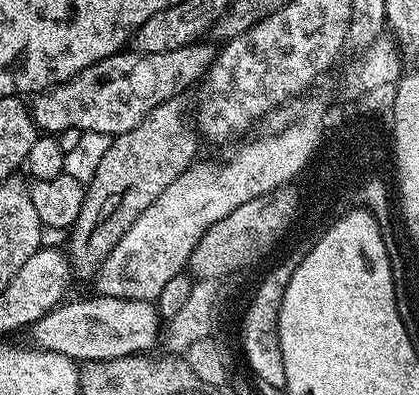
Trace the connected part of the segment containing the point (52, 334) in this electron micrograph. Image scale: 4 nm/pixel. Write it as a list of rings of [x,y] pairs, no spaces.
[[[107,295],[93,298],[78,299],[75,303],[63,302],[37,319],[32,325],[33,342],[41,350],[61,353],[75,361],[119,359],[125,355],[146,353],[157,339],[159,342],[160,316],[153,302],[145,299],[117,299]]]

